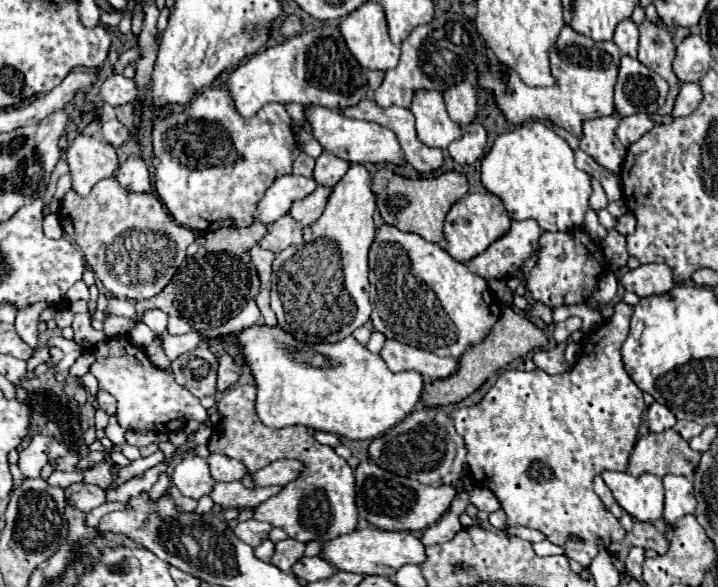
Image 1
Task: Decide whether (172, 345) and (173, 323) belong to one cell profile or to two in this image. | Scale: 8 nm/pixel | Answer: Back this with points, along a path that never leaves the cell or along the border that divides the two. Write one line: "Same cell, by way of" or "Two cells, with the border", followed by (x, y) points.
Two cells, with the border (167, 331), (173, 335), (182, 335), (189, 334), (194, 330)

